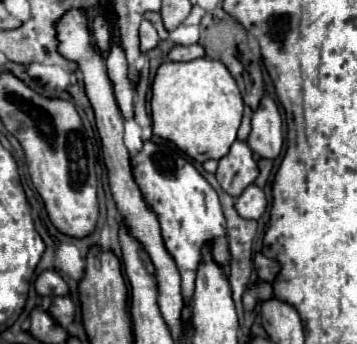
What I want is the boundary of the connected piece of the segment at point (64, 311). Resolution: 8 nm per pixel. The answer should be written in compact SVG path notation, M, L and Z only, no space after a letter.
M53 297L53 303L49 307L49 315L61 325L67 327L75 317L75 305L69 297Z

